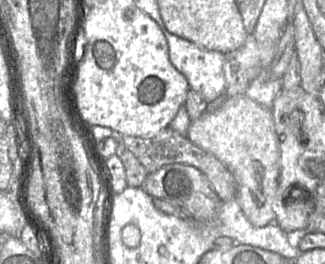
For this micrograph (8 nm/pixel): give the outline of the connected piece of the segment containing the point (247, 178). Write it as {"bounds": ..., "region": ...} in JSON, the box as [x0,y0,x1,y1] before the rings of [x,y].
{"bounds":[188,94,280,227],"region":[[[245,94],[228,97],[224,104],[212,113],[203,113],[190,122],[188,139],[220,160],[233,174],[237,185],[237,200],[245,217],[258,227],[275,223],[275,194],[280,173],[280,149],[274,128],[272,109],[250,99]]]}

